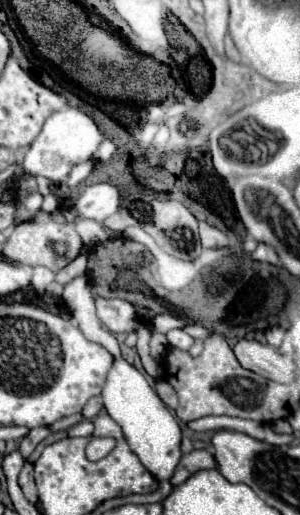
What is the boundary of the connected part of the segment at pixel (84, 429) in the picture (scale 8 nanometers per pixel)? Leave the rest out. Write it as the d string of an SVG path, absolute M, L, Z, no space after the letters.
M83 420L83 422L75 424L73 428L69 428L67 432L69 432L69 436L87 436L87 438L91 438L93 436L93 422Z

